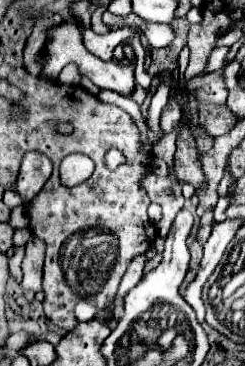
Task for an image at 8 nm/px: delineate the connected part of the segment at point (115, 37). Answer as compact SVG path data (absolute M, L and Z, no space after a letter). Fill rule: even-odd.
M80 23L80 29L84 33L84 45L86 45L86 49L90 53L98 55L104 61L112 59L112 51L114 51L116 45L124 45L126 41L130 41L132 37L136 37L140 33L134 27L124 27L124 29L118 29L118 31L108 31L106 35L98 35L92 29L86 29L82 23Z

